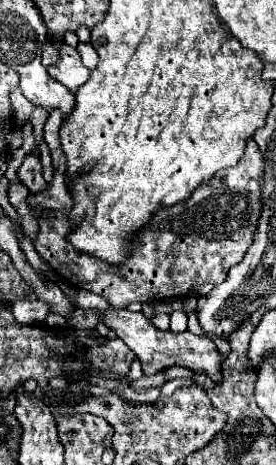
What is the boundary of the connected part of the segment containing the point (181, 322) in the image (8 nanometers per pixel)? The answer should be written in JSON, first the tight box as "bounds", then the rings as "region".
{"bounds":[171,311,187,331],"region":[[[173,311],[171,313],[171,327],[175,331],[185,331],[187,329],[187,313],[185,311]]]}

